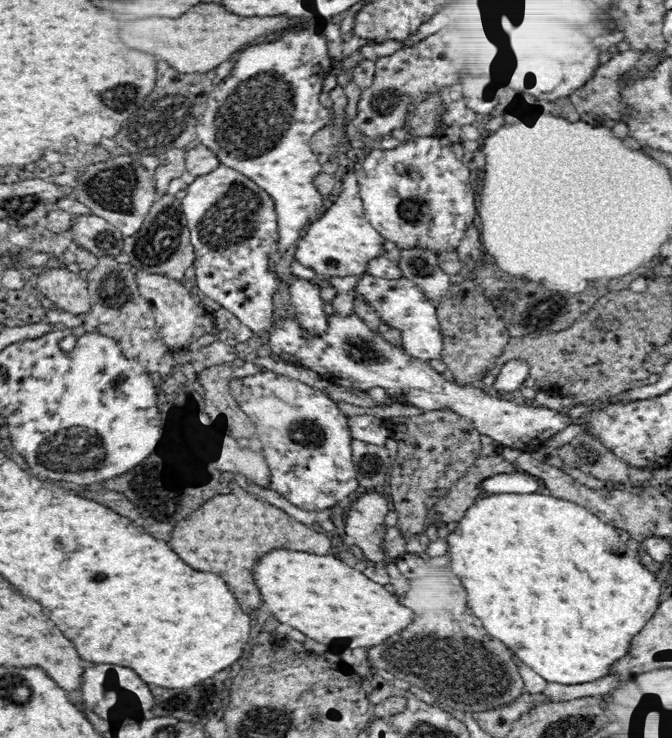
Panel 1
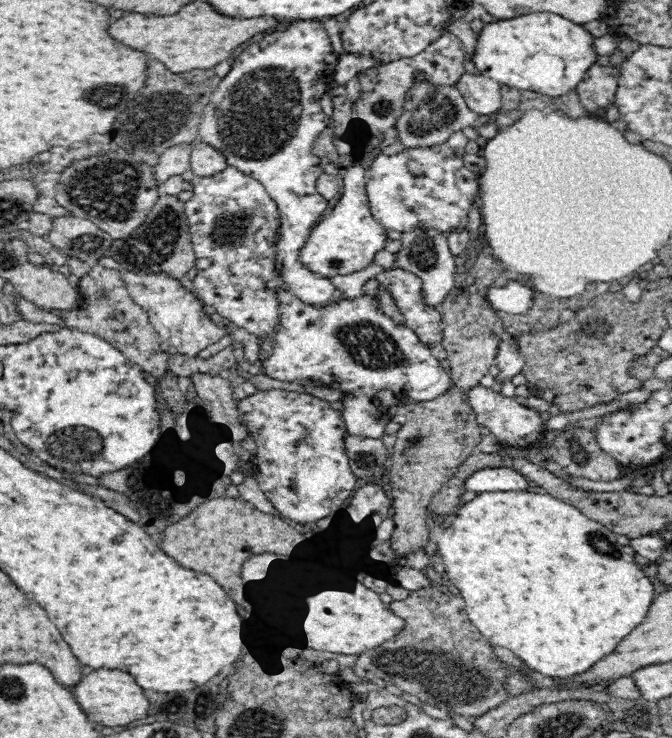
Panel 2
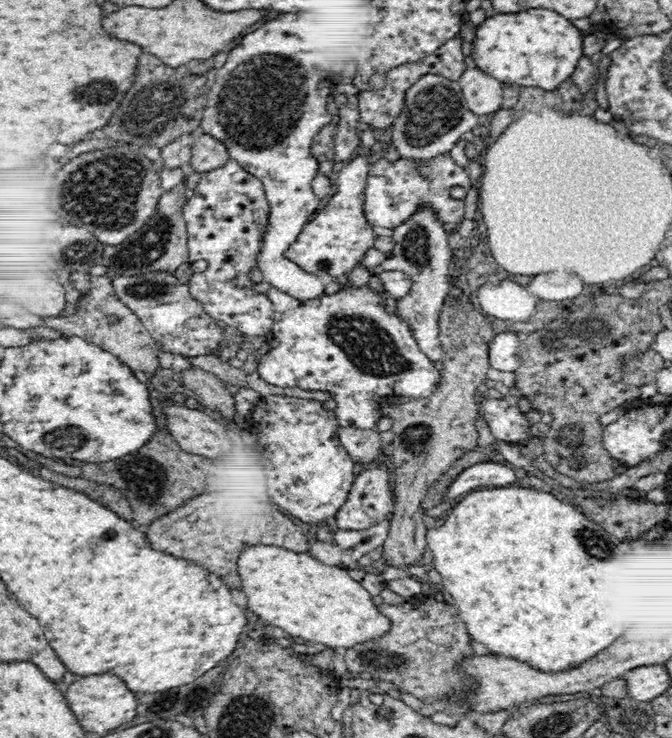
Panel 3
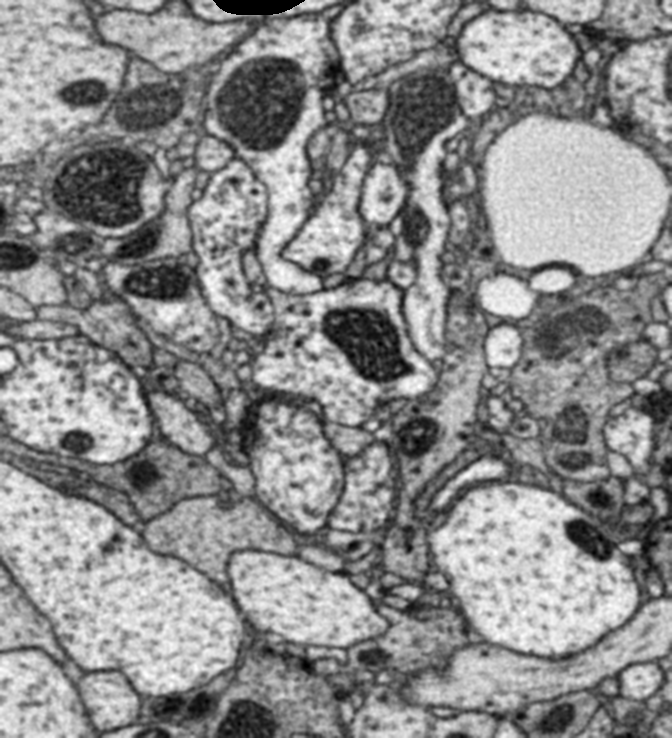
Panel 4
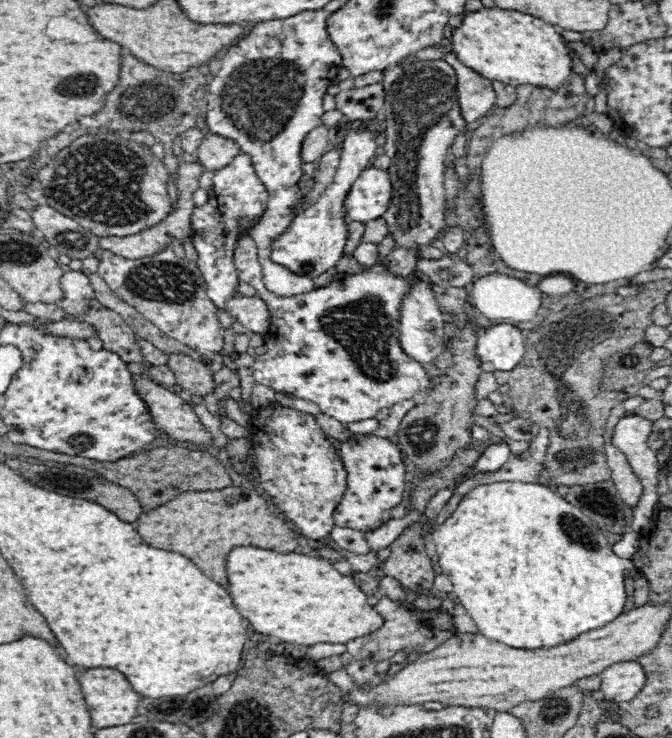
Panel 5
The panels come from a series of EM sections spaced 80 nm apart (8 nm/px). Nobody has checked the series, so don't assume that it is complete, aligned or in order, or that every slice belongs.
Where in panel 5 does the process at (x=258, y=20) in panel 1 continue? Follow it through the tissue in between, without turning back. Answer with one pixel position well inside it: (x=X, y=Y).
(x=164, y=38)

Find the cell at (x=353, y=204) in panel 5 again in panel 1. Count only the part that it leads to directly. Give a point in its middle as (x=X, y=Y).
(x=421, y=194)

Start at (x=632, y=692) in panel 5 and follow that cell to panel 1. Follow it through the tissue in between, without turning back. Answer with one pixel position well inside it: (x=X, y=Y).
(x=665, y=686)

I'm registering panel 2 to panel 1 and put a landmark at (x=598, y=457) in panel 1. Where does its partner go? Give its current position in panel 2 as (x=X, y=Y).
(x=590, y=459)

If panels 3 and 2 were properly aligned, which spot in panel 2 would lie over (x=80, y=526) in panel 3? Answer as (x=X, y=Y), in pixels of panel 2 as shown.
(x=90, y=529)

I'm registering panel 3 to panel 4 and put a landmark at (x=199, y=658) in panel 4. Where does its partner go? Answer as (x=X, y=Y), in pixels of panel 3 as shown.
(x=194, y=652)

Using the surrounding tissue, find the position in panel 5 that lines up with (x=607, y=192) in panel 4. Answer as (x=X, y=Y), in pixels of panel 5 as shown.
(x=616, y=202)

